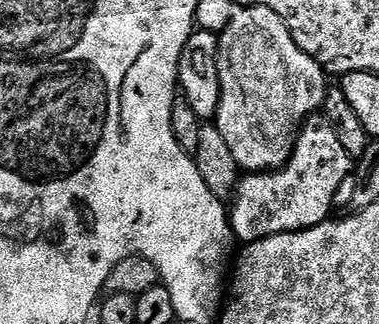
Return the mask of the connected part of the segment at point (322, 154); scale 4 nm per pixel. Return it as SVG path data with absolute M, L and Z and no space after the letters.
M314 114L305 122L305 127L301 130L301 135L297 138L297 144L293 147L291 158L281 168L274 168L272 172L255 172L252 174L242 175L237 182L237 191L231 200L231 232L238 241L245 244L253 244L256 240L262 240L268 236L275 234L283 234L284 232L301 232L304 228L314 228L316 224L323 224L330 219L333 208L333 203L337 200L337 191L345 184L345 179L350 179L351 173L355 168L354 157L347 154L347 150L343 150L343 142L339 142L339 138L335 134L335 130L329 125L329 121L325 119L324 115Z

